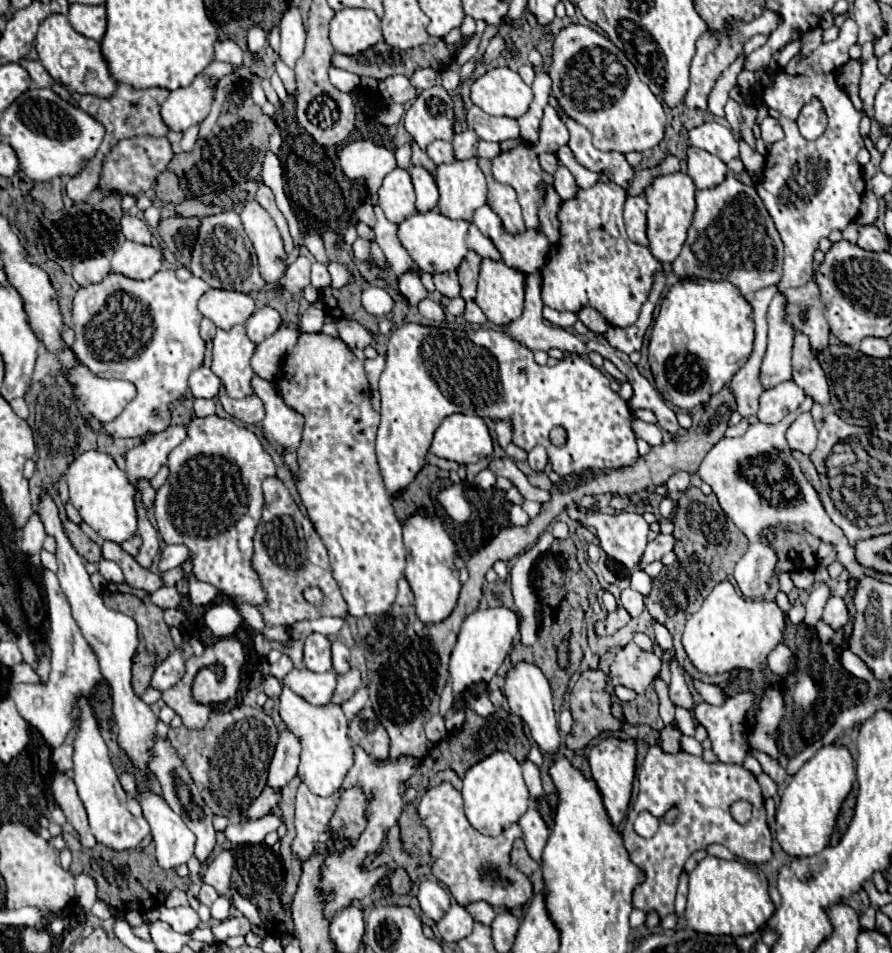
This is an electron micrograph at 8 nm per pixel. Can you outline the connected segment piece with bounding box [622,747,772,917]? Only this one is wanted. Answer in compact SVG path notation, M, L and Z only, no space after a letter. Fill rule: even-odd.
M650 747L646 759L638 773L638 797L634 807L626 817L626 825L622 831L624 847L630 855L630 861L644 873L644 881L638 883L632 891L632 907L642 911L658 911L660 917L672 913L674 895L678 889L678 879L682 875L682 867L686 859L706 849L710 843L720 843L728 847L738 859L746 859L750 863L766 863L772 857L770 845L772 835L766 821L764 797L756 777L736 765L726 763L708 763L702 757L690 753L668 755L662 753L660 747ZM738 799L746 799L752 803L752 819L748 825L738 825L730 815L730 805ZM678 805L678 819L674 823L664 821L664 815ZM640 811L652 813L658 821L658 833L650 839L644 839L634 833L634 819Z

